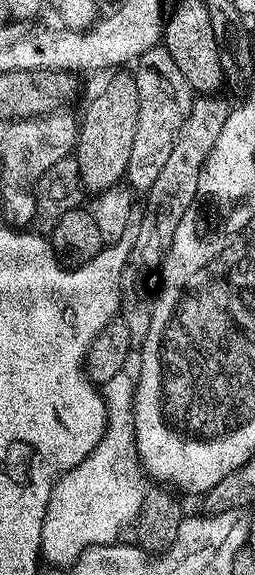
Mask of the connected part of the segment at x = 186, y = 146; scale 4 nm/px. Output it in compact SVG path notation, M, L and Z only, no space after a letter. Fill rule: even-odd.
M201 94L196 97L177 135L175 146L163 166L155 186L151 186L145 200L145 213L140 213L142 226L137 235L135 246L125 265L119 269L119 289L121 291L120 319L124 320L129 335L129 343L140 346L145 343L151 330L151 318L155 314L155 293L159 288L159 269L169 246L171 233L179 226L183 214L191 206L199 190L199 174L223 131L223 122L227 122L231 111L217 94Z

